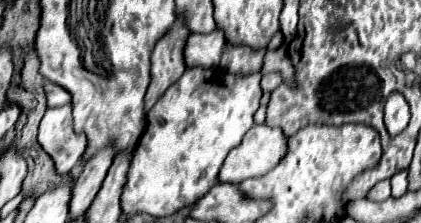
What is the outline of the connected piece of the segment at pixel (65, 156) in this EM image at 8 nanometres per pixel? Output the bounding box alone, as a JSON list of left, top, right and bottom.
[38,104,86,174]

